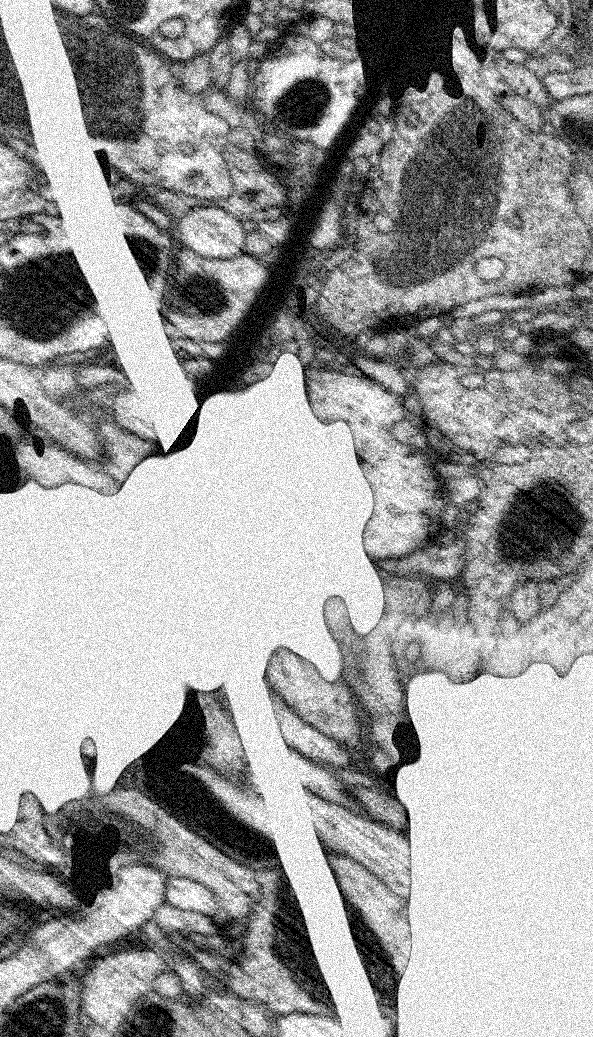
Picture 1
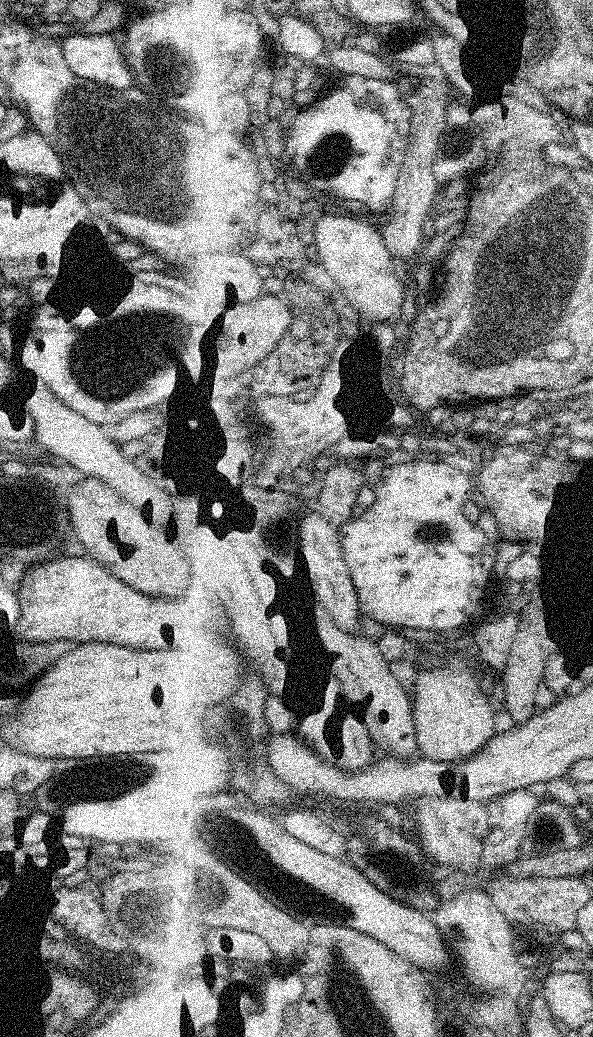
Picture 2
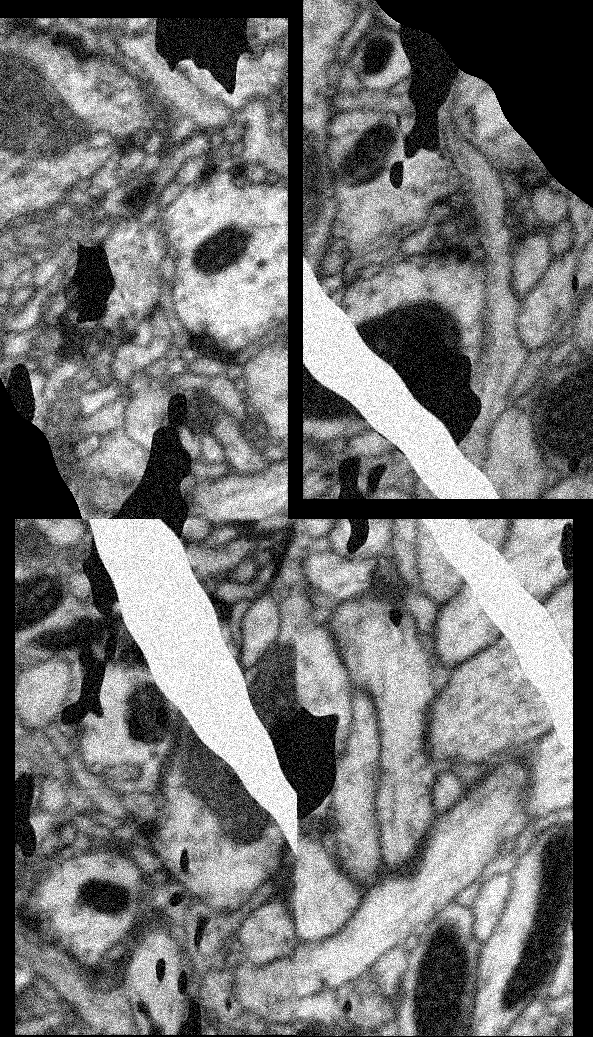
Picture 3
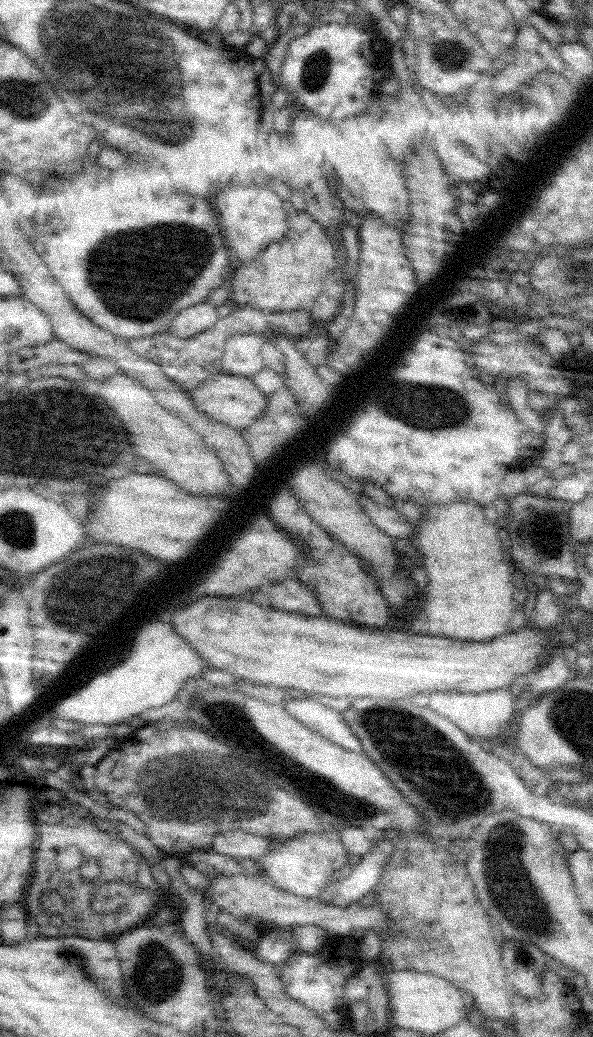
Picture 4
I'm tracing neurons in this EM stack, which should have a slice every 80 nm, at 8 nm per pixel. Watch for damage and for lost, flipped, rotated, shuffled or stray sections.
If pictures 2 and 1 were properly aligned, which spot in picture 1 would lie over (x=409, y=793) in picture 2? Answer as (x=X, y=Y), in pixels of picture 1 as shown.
(x=388, y=727)

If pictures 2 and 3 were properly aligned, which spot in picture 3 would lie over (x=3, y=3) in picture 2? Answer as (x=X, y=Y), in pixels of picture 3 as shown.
(x=290, y=531)

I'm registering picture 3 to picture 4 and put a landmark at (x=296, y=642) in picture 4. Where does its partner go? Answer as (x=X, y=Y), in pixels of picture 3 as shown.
(x=466, y=822)

